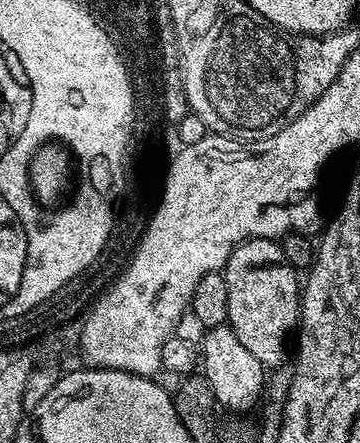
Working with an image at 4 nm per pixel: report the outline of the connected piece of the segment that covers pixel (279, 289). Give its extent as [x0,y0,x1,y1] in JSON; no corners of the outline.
[224,238,300,368]

